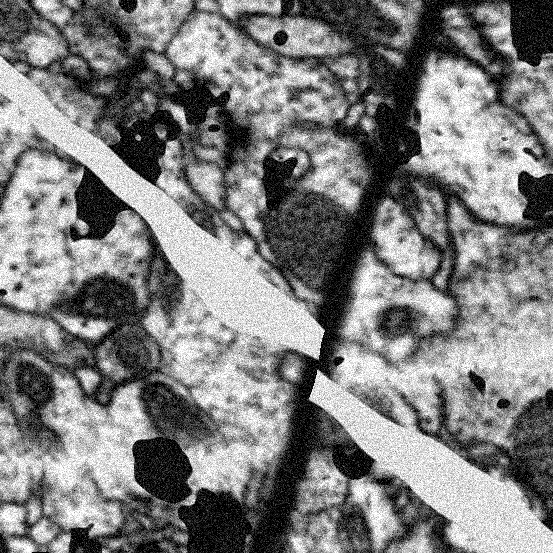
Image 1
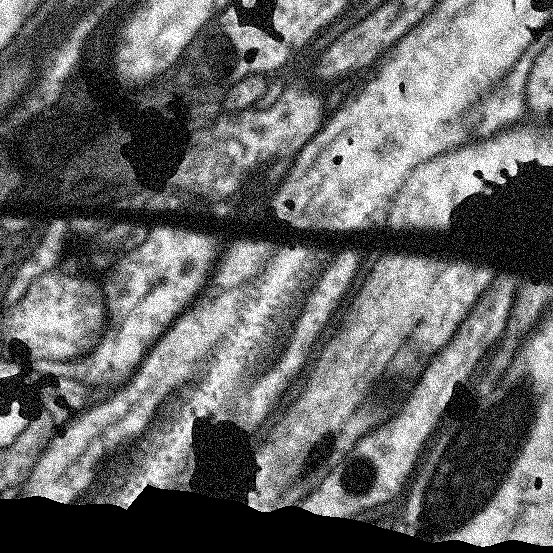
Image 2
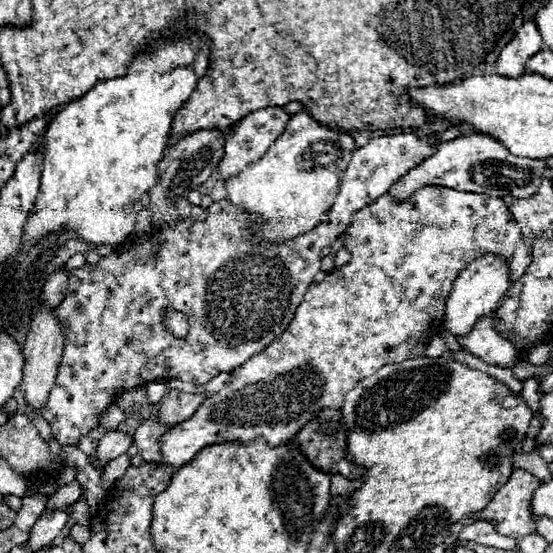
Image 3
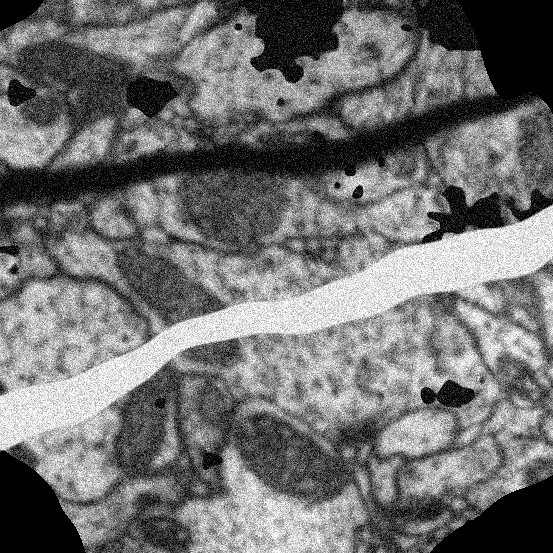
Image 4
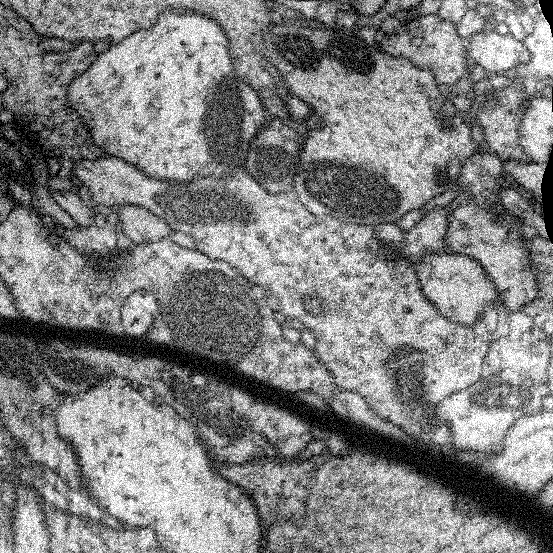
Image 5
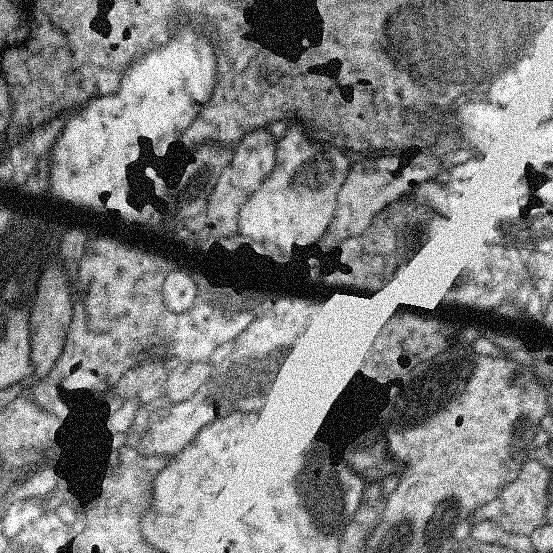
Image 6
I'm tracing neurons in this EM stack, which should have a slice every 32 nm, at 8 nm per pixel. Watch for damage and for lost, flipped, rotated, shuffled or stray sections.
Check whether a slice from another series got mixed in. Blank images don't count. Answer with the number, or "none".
2

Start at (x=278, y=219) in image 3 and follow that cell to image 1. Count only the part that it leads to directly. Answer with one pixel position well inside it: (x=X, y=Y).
(x=361, y=306)

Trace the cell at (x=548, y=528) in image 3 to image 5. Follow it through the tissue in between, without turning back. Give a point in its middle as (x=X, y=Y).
(x=472, y=24)

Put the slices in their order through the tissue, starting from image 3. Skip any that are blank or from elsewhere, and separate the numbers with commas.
3, 4, 6, 5, 1

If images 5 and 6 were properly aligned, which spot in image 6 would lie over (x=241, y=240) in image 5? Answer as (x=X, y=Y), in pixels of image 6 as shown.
(x=278, y=335)

